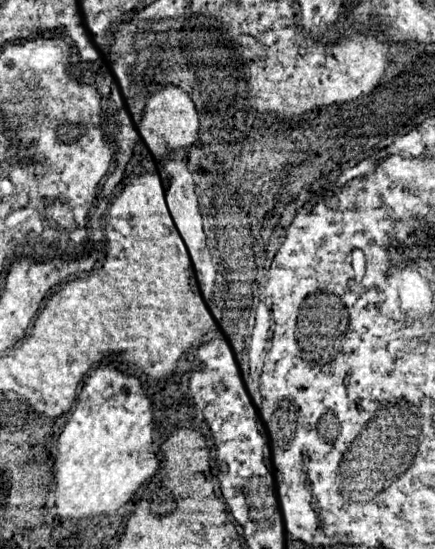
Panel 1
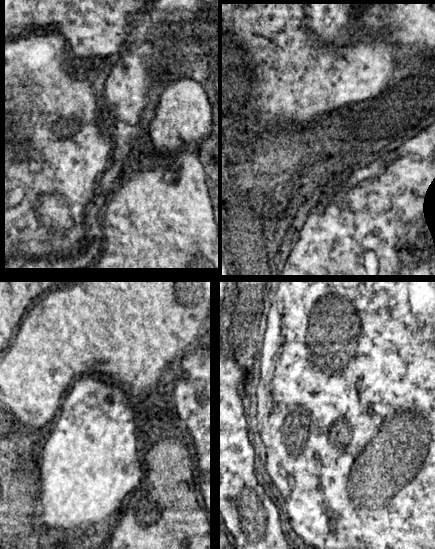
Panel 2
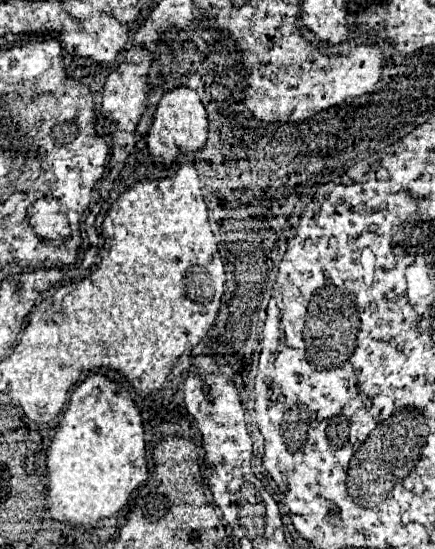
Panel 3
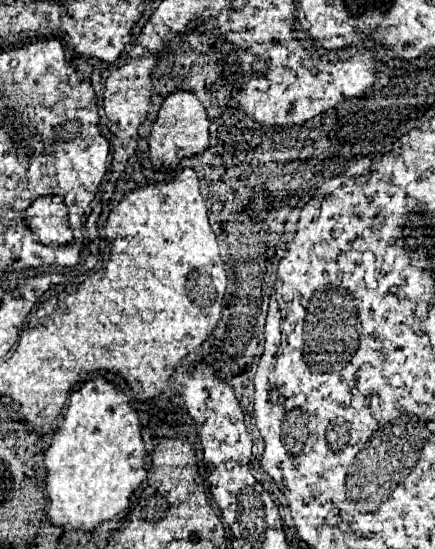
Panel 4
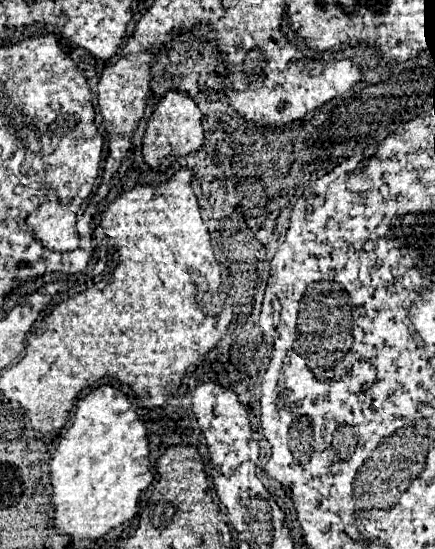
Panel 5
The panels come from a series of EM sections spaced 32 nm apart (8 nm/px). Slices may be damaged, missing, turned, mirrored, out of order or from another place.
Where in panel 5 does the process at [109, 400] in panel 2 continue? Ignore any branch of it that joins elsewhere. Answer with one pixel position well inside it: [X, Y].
[98, 472]

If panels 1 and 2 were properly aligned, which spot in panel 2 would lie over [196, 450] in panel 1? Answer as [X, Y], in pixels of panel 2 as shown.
[180, 459]

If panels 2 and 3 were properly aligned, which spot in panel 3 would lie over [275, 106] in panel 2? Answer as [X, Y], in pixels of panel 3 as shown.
[271, 102]

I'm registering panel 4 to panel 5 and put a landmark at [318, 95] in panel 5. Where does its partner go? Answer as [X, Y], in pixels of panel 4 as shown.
[325, 99]

